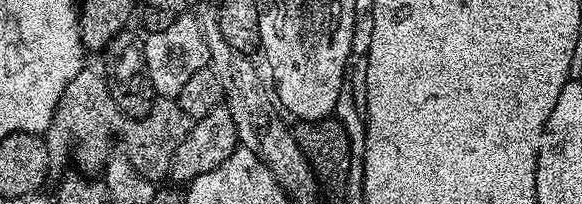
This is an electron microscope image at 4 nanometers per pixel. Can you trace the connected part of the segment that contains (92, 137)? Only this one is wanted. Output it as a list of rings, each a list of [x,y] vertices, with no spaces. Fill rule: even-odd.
[[[84,67],[76,75],[76,79],[72,79],[72,83],[68,83],[68,87],[64,87],[64,95],[60,95],[60,103],[56,107],[52,123],[44,134],[51,158],[58,162],[64,160],[65,157],[71,157],[74,160],[73,168],[75,170],[86,175],[94,175],[97,174],[97,169],[99,172],[105,166],[107,156],[111,152],[110,137],[119,137],[123,145],[121,148],[132,163],[132,167],[136,167],[136,171],[140,171],[140,175],[144,175],[149,181],[161,182],[161,177],[165,178],[170,172],[172,155],[176,155],[176,147],[180,147],[180,139],[184,139],[184,135],[188,135],[192,124],[190,117],[184,115],[184,111],[174,99],[155,100],[148,115],[127,117],[125,113],[118,110],[116,103],[110,100],[110,88],[106,85],[106,77],[101,72],[98,73],[93,73],[90,67]]]

